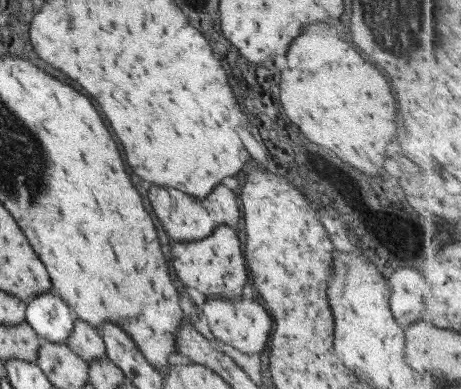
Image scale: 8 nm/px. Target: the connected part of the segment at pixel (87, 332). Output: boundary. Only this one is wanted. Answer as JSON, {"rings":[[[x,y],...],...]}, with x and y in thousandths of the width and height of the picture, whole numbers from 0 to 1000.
{"rings":[[[171,817],[163,823],[145,887],[191,936],[217,918],[230,918],[230,887],[221,861],[200,835]]]}

